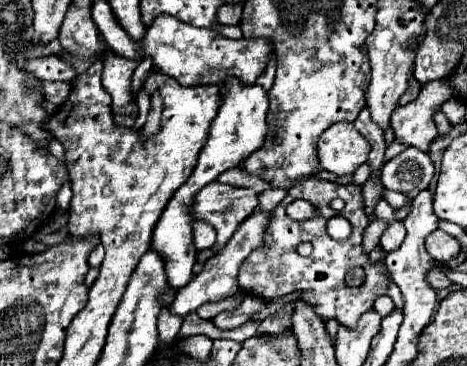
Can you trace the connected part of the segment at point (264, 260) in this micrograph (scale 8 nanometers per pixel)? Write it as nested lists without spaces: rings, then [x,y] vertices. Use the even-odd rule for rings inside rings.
[[[310,178],[310,180],[304,180],[304,182],[296,184],[294,188],[290,188],[288,196],[272,212],[272,224],[268,224],[268,230],[264,234],[264,248],[254,250],[252,256],[248,256],[244,260],[238,280],[240,280],[242,292],[262,298],[266,302],[274,302],[274,300],[288,296],[292,292],[300,292],[300,296],[294,302],[286,302],[280,310],[276,310],[266,320],[262,320],[256,336],[278,336],[278,334],[290,330],[292,328],[290,318],[292,318],[292,312],[294,312],[294,306],[298,300],[312,306],[314,312],[318,314],[318,318],[322,318],[324,322],[336,320],[338,324],[346,326],[348,330],[356,328],[360,316],[364,312],[372,310],[374,300],[378,296],[388,294],[388,286],[390,286],[390,274],[388,274],[388,268],[384,266],[384,262],[370,262],[368,254],[362,250],[362,234],[368,224],[370,224],[370,220],[364,212],[362,186],[356,186],[356,184],[340,186],[336,182]],[[298,198],[314,204],[316,214],[312,218],[298,222],[286,214],[286,206]],[[334,198],[342,198],[346,202],[344,210],[336,212],[330,208],[330,202]],[[334,216],[344,216],[346,220],[354,220],[352,234],[342,242],[332,240],[326,234],[326,222]],[[301,242],[310,242],[314,248],[308,258],[302,258],[296,252],[296,246]],[[356,266],[364,268],[366,280],[360,288],[350,288],[350,286],[346,286],[344,276],[350,268],[356,268]]]

